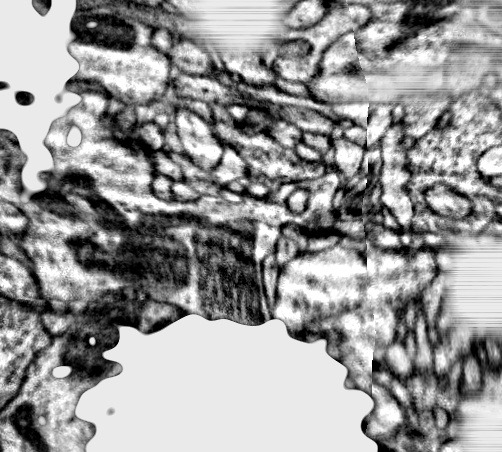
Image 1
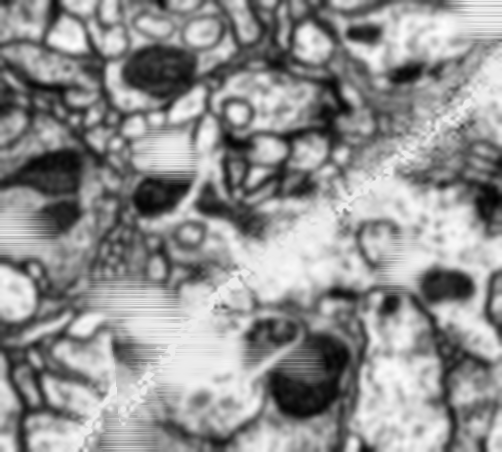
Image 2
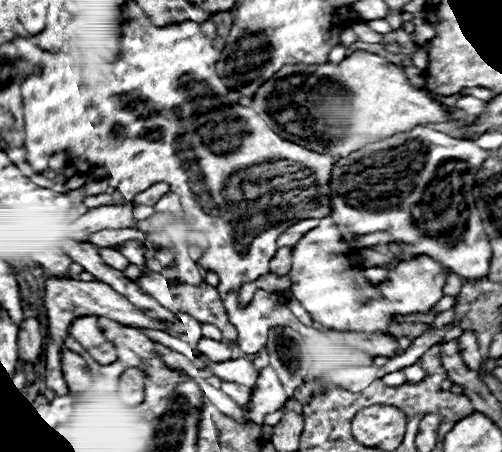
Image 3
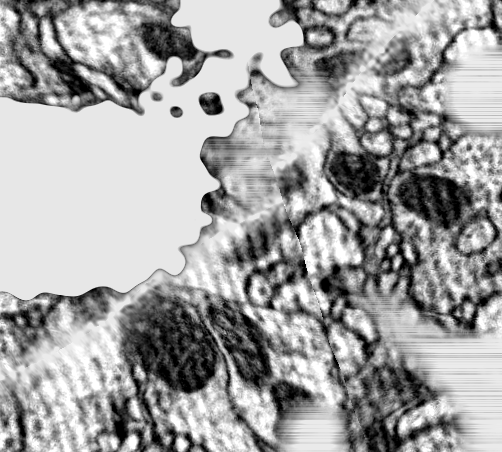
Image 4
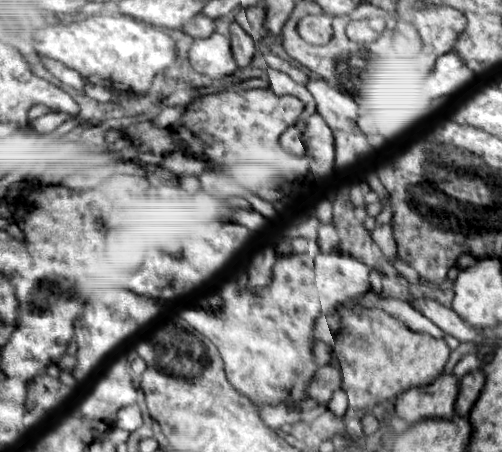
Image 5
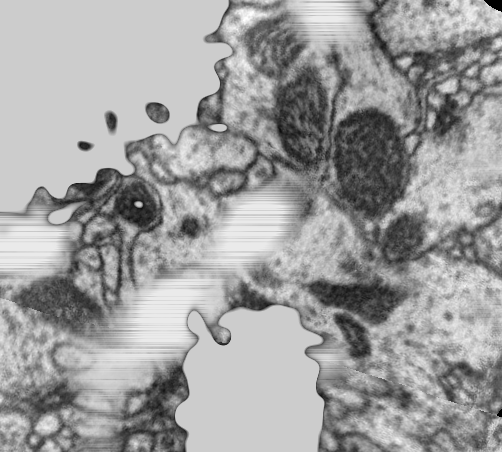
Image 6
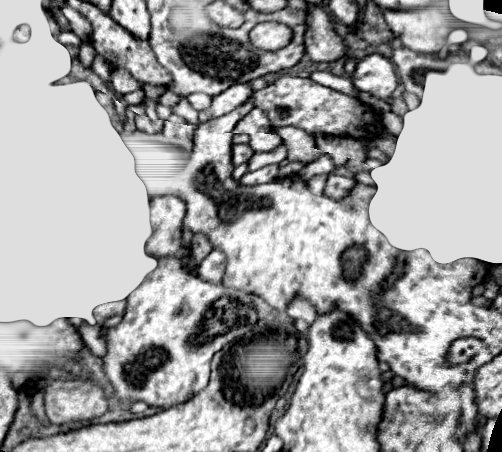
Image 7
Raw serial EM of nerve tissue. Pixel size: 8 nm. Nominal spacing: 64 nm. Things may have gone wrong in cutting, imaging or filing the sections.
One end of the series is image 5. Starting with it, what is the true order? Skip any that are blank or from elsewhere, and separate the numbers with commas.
5, 2, 7, 4, 6, 3, 1

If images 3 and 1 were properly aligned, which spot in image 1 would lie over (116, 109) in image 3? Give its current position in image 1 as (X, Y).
(52, 193)

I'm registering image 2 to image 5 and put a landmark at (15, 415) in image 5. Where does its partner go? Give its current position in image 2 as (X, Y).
(499, 402)

